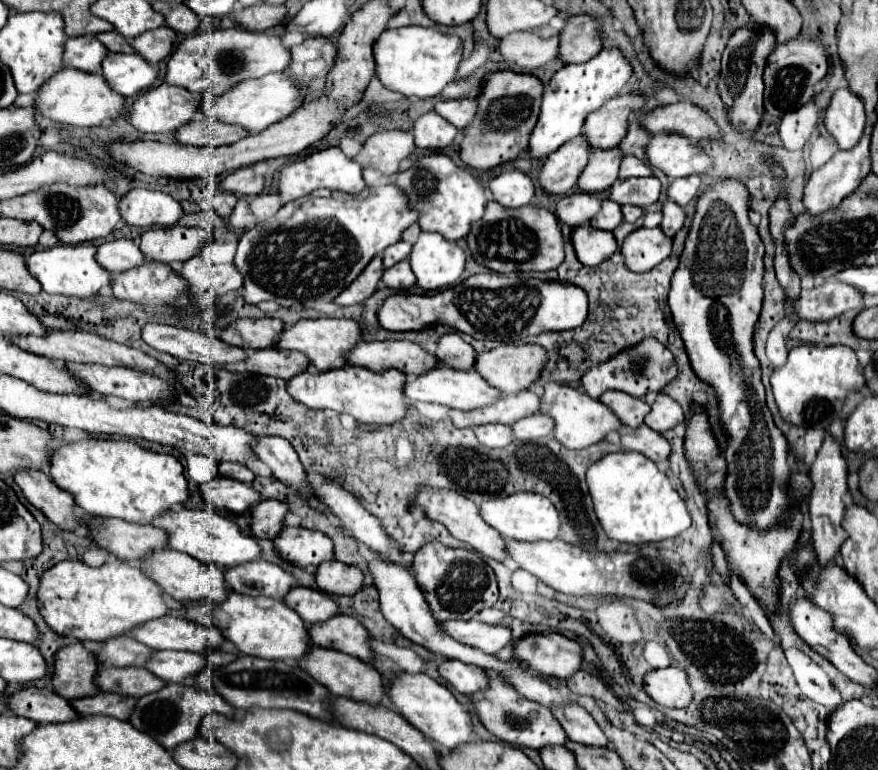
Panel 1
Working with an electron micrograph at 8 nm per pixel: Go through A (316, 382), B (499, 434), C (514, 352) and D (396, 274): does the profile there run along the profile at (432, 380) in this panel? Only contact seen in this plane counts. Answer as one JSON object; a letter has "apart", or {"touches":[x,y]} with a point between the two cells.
{"A":{"touches":[404,386]},"B":"apart","C":{"touches":[488,380]},"D":"apart"}

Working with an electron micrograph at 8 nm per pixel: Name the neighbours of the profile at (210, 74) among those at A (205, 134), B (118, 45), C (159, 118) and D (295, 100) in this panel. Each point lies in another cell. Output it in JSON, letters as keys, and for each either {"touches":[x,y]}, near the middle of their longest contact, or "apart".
{"A":"apart","B":"apart","C":{"touches":[182,87]},"D":{"touches":[241,81]}}

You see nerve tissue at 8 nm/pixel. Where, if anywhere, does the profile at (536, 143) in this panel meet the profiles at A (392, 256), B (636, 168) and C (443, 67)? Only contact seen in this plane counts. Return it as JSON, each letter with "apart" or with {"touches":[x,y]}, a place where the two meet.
{"A":"apart","B":"apart","C":"apart"}

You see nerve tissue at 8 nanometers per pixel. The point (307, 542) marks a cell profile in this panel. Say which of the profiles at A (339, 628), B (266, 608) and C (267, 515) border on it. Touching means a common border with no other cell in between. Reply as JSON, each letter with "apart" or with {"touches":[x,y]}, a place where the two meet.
{"A":"apart","B":"apart","C":{"touches":[278,533]}}

